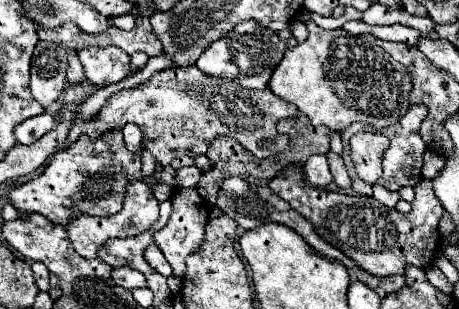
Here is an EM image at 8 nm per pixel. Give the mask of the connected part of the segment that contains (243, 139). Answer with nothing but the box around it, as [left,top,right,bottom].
[66,66,300,166]

